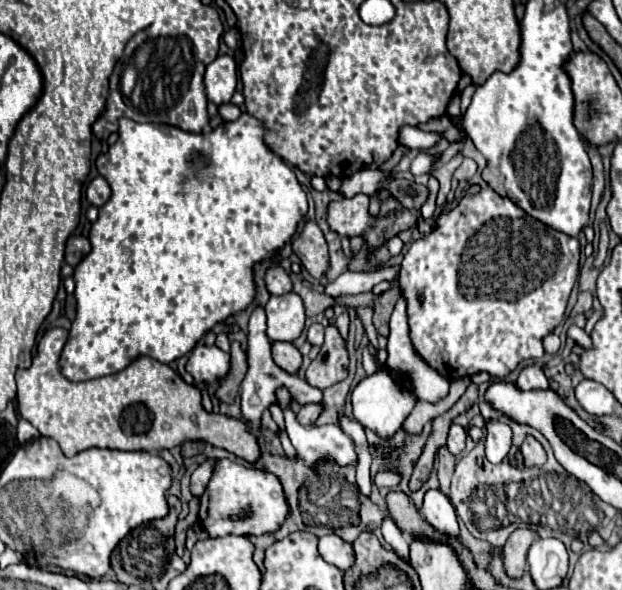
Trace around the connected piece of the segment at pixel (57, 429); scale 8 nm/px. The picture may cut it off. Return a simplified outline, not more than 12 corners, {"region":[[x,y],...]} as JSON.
{"region":[[50,328],[18,412],[64,456],[204,440],[250,464],[256,434],[142,356],[70,382]]}

